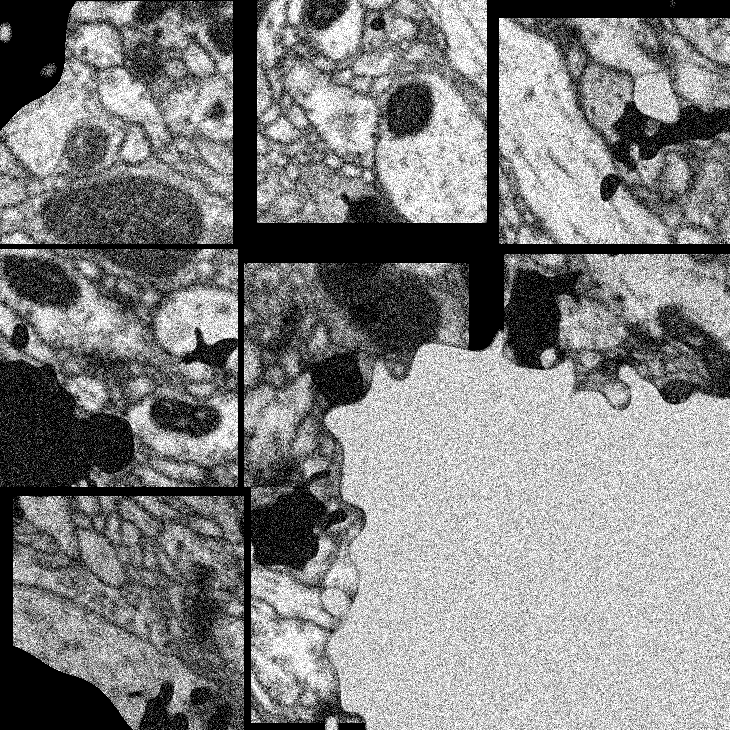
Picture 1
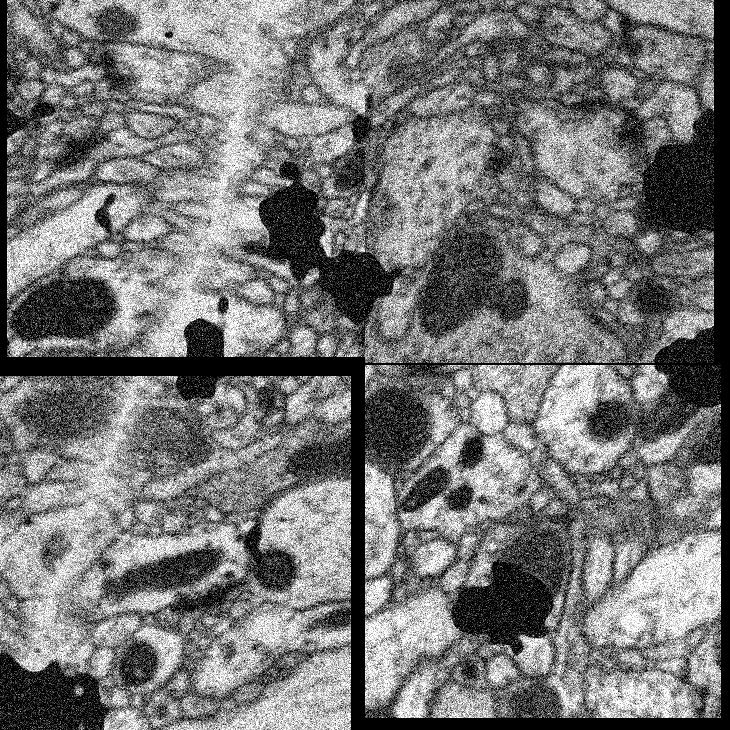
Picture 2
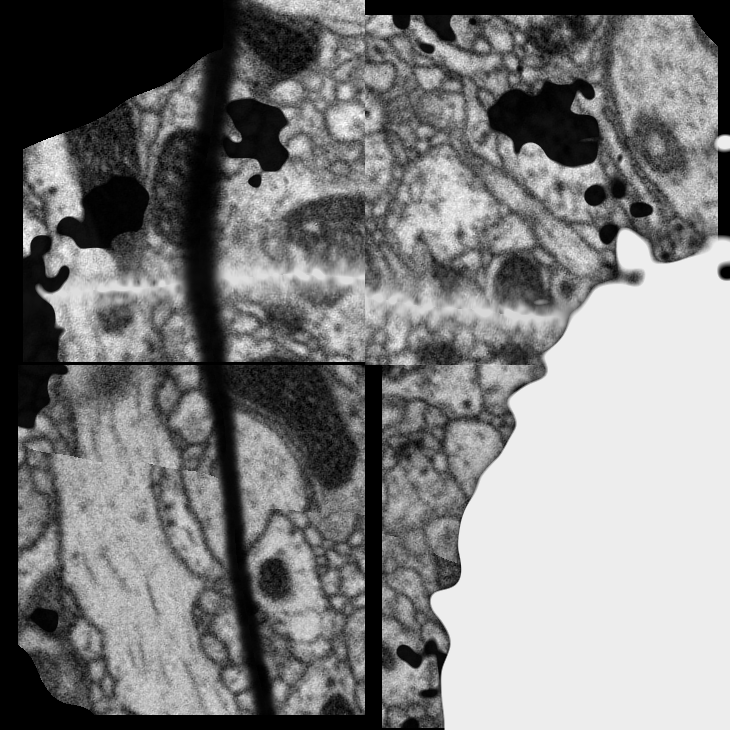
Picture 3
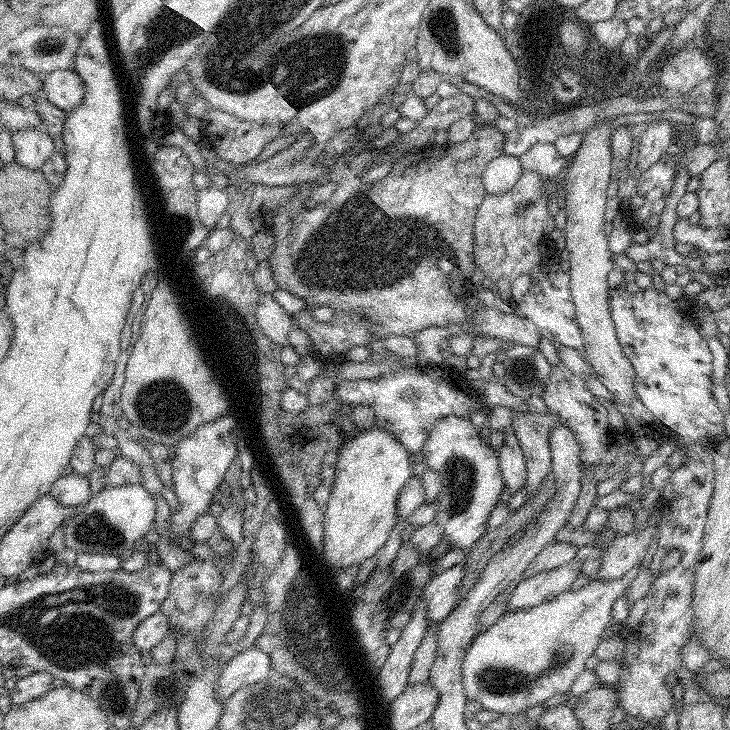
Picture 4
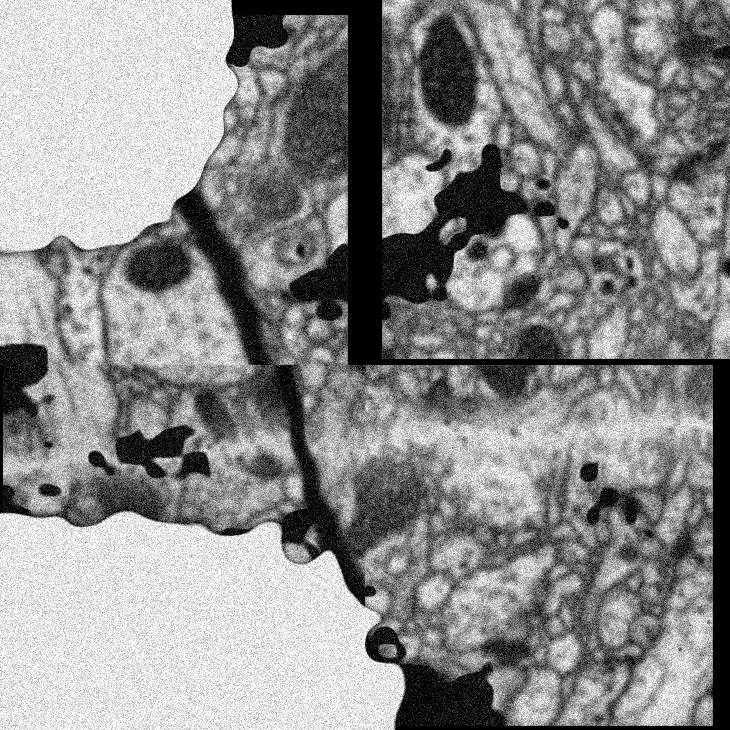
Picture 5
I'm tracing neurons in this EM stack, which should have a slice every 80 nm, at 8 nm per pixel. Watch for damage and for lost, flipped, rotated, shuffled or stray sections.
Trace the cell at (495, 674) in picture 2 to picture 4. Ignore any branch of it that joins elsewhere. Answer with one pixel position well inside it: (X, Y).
(33, 146)

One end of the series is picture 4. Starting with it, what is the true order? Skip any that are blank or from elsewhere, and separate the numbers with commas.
4, 1, 3, 5, 2

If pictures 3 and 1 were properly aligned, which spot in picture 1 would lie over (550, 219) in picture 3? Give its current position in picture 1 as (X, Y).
(273, 597)

